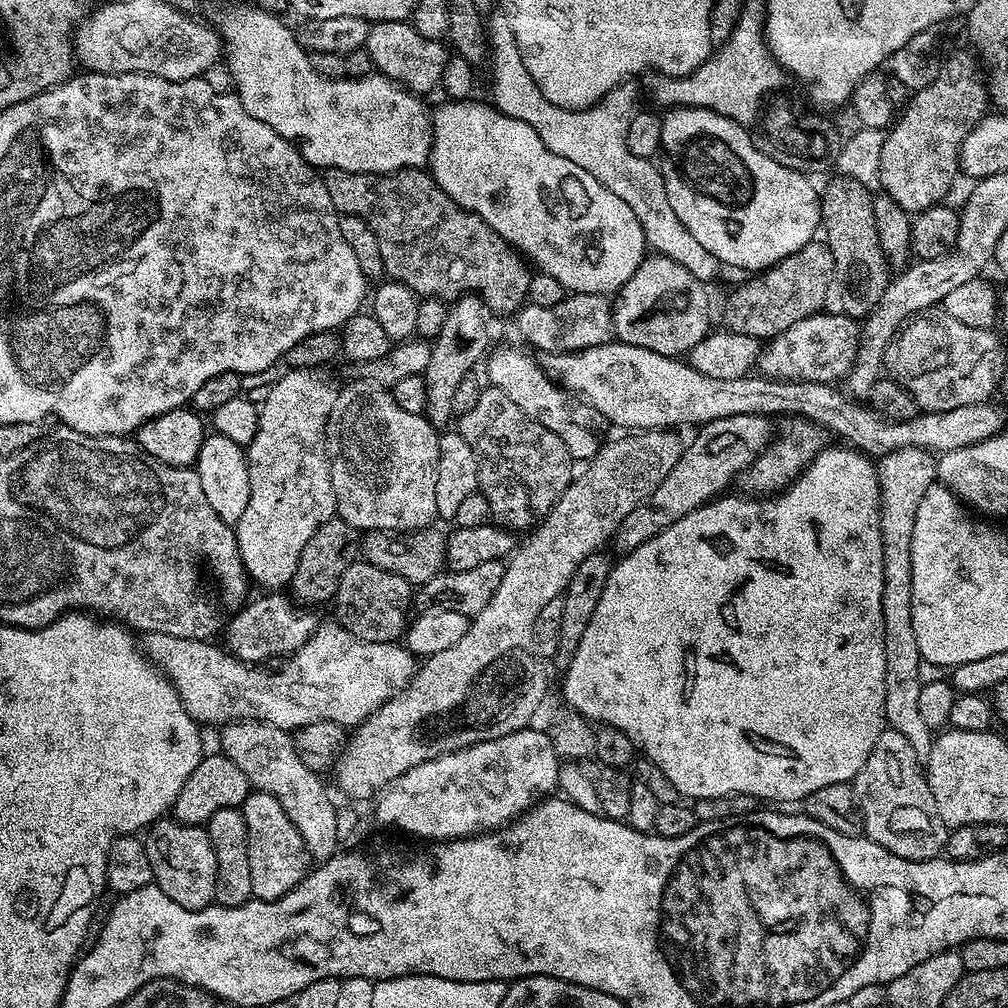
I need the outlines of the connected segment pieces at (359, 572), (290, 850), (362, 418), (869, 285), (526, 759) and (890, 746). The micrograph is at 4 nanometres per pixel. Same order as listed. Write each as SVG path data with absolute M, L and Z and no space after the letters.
M357 558L346 567L337 584L335 604L335 619L350 634L366 642L390 644L405 635L410 623L408 607L411 609L414 604L414 588L406 582L406 578L390 574L390 570L378 570L378 566L374 566L369 560Z
M249 791L242 811L246 818L246 834L250 850L250 886L252 894L258 900L281 900L286 893L294 890L304 881L310 871L310 857L306 850L306 842L302 842L302 834L298 834L298 826L290 822L286 810L278 798L265 792Z
M352 380L336 394L324 431L328 465L338 516L357 530L415 532L437 519L434 486L438 482L438 442L440 436L428 417L409 414L394 402L391 391L368 380Z
M836 178L836 181L834 181L833 184L825 190L825 192L823 189L822 199L820 201L820 223L822 225L822 240L823 243L828 245L830 254L834 254L834 262L836 263L836 276L839 277L839 279L844 279L844 284L846 287L848 287L848 297L846 297L844 300L843 311L853 318L863 318L867 316L869 312L873 312L873 310L876 309L876 307L878 306L878 302L882 298L882 294L888 286L888 281L890 279L890 271L888 272L888 268L890 269L890 261L888 257L884 255L882 246L878 242L878 226L874 222L874 206L872 205L872 198L873 193L869 191L869 189L865 187L865 185L858 183L857 180Z
M529 726L502 738L478 742L414 766L414 770L402 774L379 793L375 801L376 820L388 828L421 836L424 842L463 840L469 836L479 836L483 831L494 832L524 815L541 798L557 791L561 763L552 745L551 735L547 731L539 732L536 726Z
M885 727L884 732L878 734L878 742L874 742L870 758L866 758L862 770L858 770L851 785L856 792L856 806L860 810L862 832L869 840L878 842L878 846L907 860L935 860L945 851L950 829L942 822L942 814L938 814L938 805L934 802L934 794L928 785L922 761L918 754L914 754L914 746L910 746L910 741L898 734L898 730Z

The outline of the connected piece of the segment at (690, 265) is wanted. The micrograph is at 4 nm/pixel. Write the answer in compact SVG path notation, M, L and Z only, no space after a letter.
M493 11L486 27L490 33L490 64L492 60L492 97L491 103L510 118L518 118L518 122L526 122L538 130L538 138L554 154L562 154L562 158L570 158L574 166L582 166L586 174L594 174L606 190L614 190L630 210L638 218L644 231L645 245L653 253L674 258L678 266L686 266L694 278L711 282L722 271L720 261L690 235L690 230L678 222L678 214L670 210L670 198L666 198L666 186L659 167L652 160L638 158L630 150L626 136L630 130L630 122L642 111L642 88L635 79L629 78L610 90L593 108L583 108L571 112L565 108L551 104L538 90L534 78L526 74L526 66L522 66L522 54L518 50L518 42L514 42L514 30L505 13Z

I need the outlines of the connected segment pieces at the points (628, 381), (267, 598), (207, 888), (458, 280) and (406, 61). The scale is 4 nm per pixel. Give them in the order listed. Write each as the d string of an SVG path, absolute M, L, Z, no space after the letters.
M609 342L602 346L587 348L581 352L554 352L545 355L542 360L545 374L555 384L566 389L584 400L594 410L604 415L609 425L617 424L620 430L676 430L679 424L696 424L703 426L718 418L730 418L738 414L754 414L769 418L805 418L813 420L829 433L842 436L851 447L879 458L899 448L919 446L927 448L933 454L943 454L950 450L958 450L962 446L970 446L974 442L982 442L994 434L998 434L1006 426L1004 412L995 408L995 403L975 404L974 406L958 406L958 410L945 412L920 412L909 420L887 420L880 416L867 403L853 398L851 395L838 392L832 384L819 384L805 380L782 380L767 378L762 374L739 376L733 380L726 378L710 378L692 368L687 362L681 362L674 356L654 354L633 344Z
M260 594L257 600L249 599L247 603L239 609L240 612L232 621L227 621L226 632L228 628L228 644L227 649L231 652L231 655L236 659L241 660L243 664L251 664L253 666L263 665L264 660L272 660L275 656L281 656L280 658L287 658L292 653L297 652L298 649L304 643L306 643L310 637L314 634L316 625L318 623L318 617L315 616L313 609L308 606L301 606L296 600L289 598L284 594Z
M161 818L143 833L146 858L150 858L152 879L170 898L191 912L211 908L214 904L214 878L218 878L218 858L210 846L207 827L199 824L181 824L175 818Z
M325 168L322 175L326 190L330 190L330 202L334 202L337 212L362 218L362 222L374 230L374 238L378 238L378 247L382 249L382 266L387 279L410 286L421 298L451 302L457 296L475 294L484 300L485 309L491 311L493 308L496 312L515 314L524 307L532 277L525 257L490 230L475 212L459 208L427 171L403 168L401 172L347 172Z
M408 20L375 21L363 48L370 54L370 62L379 75L417 94L440 88L440 79L450 59L450 48L444 40L422 38Z

